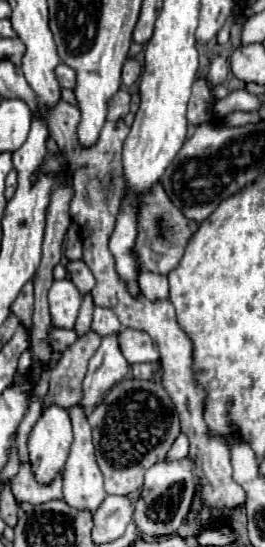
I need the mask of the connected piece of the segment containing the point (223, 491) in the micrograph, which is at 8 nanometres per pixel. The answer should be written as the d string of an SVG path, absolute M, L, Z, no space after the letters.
M58 102L52 112L46 114L50 136L56 140L62 156L70 162L72 168L72 182L74 182L74 198L70 202L70 216L72 222L80 226L82 240L84 240L84 262L92 270L96 278L96 286L92 288L94 306L110 308L126 328L136 328L148 332L160 352L162 362L162 386L170 394L178 414L182 432L190 438L190 456L196 462L196 474L202 480L204 500L210 508L236 508L244 504L244 490L232 480L232 466L230 466L230 450L228 444L218 434L210 434L210 428L204 420L204 406L206 406L206 392L200 382L194 378L194 344L182 326L178 326L174 306L170 300L148 300L142 292L130 294L128 284L118 276L114 266L114 256L110 254L108 242L110 234L114 232L114 222L122 210L122 198L126 198L126 178L122 178L122 142L128 136L128 126L124 120L110 122L106 120L100 132L100 138L94 146L82 146L78 140L78 122L80 110L68 102Z

